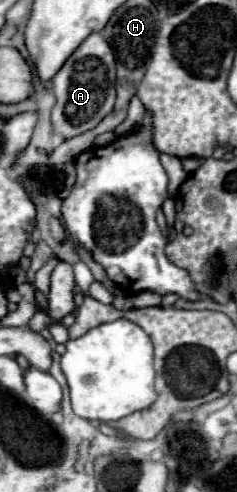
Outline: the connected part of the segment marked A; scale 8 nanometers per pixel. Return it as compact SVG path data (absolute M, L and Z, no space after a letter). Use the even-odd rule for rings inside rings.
M90 34L74 54L62 64L62 68L54 76L54 94L56 106L52 108L52 126L56 134L64 138L78 136L90 128L94 128L106 114L112 112L116 100L116 62L110 46L102 38L102 34Z

